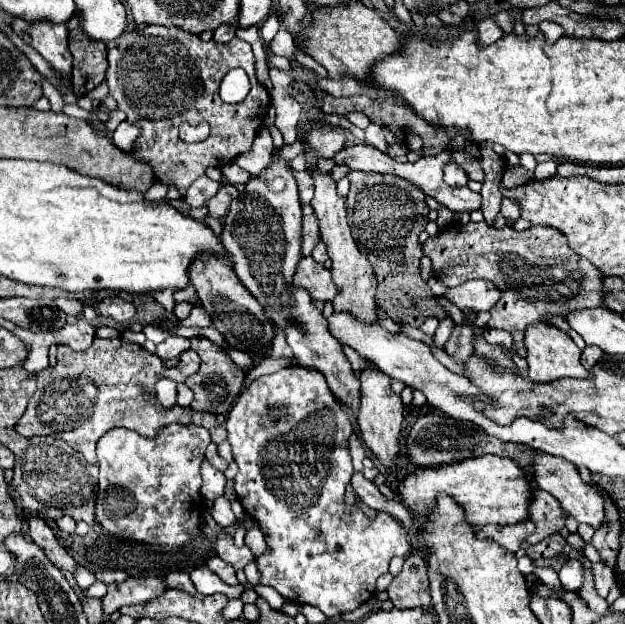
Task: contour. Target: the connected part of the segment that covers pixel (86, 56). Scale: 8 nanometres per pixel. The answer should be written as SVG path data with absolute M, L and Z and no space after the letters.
M72 16L68 22L68 46L74 56L72 70L72 88L78 98L94 90L106 74L106 44L90 40L78 22L78 16Z

